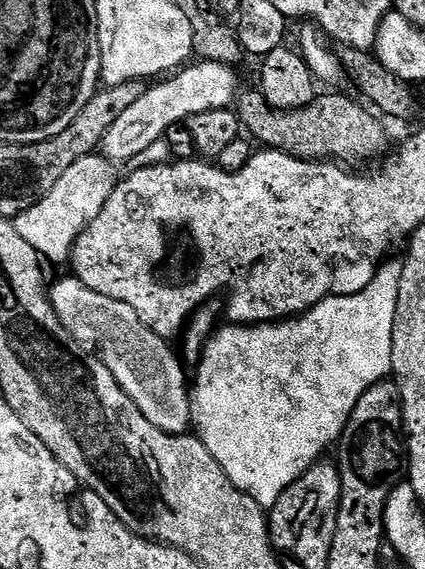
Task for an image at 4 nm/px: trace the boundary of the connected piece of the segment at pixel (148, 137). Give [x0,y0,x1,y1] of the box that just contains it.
[101,61,237,165]

